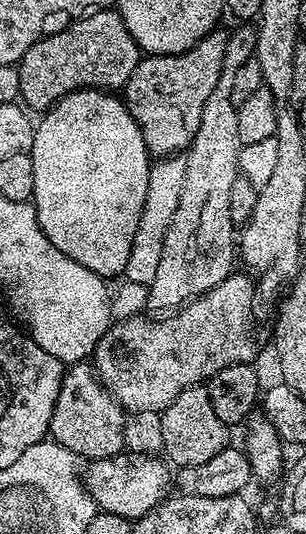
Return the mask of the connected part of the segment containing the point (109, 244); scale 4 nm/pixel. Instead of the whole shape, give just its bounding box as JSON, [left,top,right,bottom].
[30,89,153,279]

